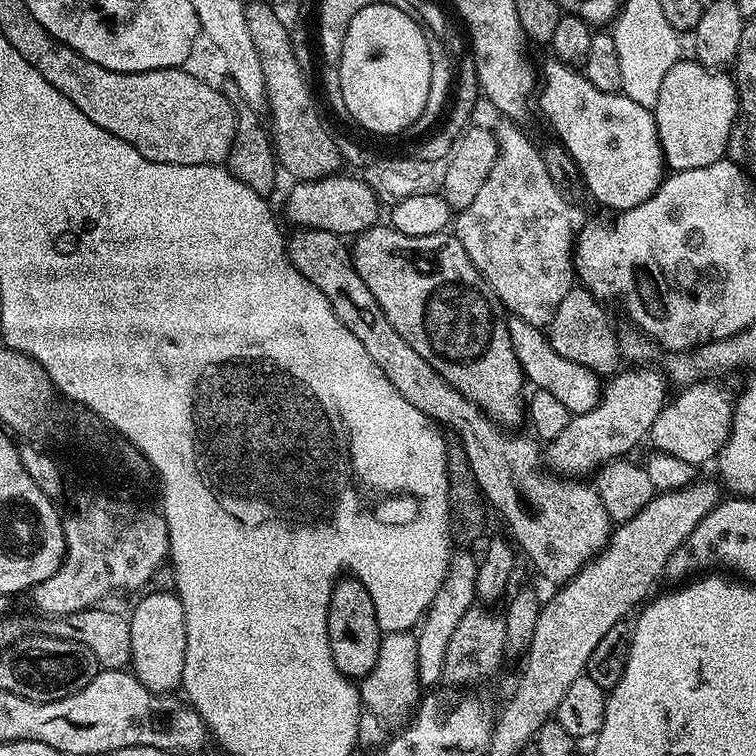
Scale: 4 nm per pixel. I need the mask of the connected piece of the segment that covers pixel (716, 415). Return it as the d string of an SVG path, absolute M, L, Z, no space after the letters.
M715 379L699 380L696 384L687 385L683 390L671 397L664 408L654 418L654 426L650 426L647 439L652 440L652 448L657 452L665 452L676 458L701 466L707 460L715 461L720 449L732 433L732 414L734 411L733 393L728 393Z

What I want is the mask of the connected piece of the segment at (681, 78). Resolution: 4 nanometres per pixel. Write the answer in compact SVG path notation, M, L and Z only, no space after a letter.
M682 58L670 70L666 70L666 78L662 78L662 86L658 90L658 102L654 109L658 138L662 146L664 163L672 172L682 170L698 170L698 166L710 166L714 162L725 159L728 151L730 130L738 114L738 98L736 97L736 81L724 70L713 70L695 58Z

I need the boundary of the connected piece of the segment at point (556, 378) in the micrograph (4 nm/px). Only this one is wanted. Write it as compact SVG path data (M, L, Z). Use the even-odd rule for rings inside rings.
M508 316L510 344L514 346L514 354L518 354L518 362L524 371L525 381L533 389L550 390L554 398L559 398L571 412L588 412L600 400L602 391L601 377L595 376L586 366L578 366L578 362L570 362L570 358L562 358L554 346L550 346L545 329L530 326L517 316Z

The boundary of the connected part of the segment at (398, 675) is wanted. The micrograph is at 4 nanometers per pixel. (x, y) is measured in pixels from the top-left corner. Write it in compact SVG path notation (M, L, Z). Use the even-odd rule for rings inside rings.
M406 632L388 633L381 639L374 670L361 681L361 703L380 720L405 721L419 703L422 685L419 681L416 636Z

